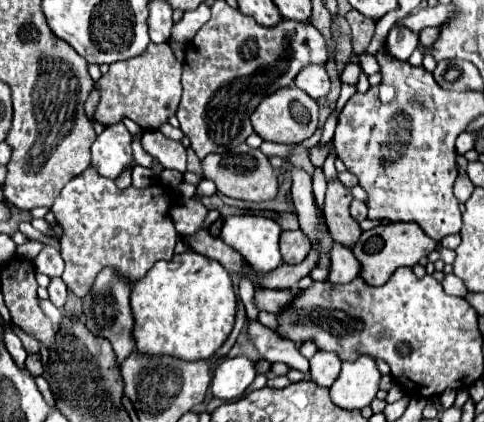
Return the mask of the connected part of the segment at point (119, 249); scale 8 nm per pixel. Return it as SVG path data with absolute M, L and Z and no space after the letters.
M87 167L81 175L71 179L67 183L67 187L61 191L61 195L55 199L53 207L51 207L53 215L57 217L59 225L63 227L61 257L65 261L65 273L63 273L65 285L77 297L85 297L91 291L97 273L107 265L115 267L117 271L121 271L131 281L137 281L157 261L171 259L175 243L179 239L179 235L173 227L171 215L169 215L169 209L175 205L175 201L179 201L177 191L175 189L171 189L171 191L163 189L161 185L151 185L151 187L145 187L145 189L129 187L125 191L119 191L115 187L115 181L101 177L97 171L93 171L93 167Z

